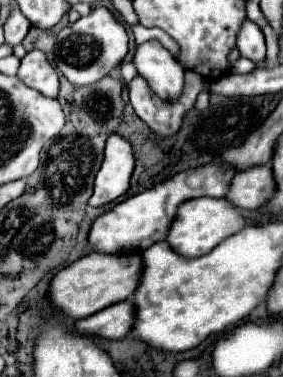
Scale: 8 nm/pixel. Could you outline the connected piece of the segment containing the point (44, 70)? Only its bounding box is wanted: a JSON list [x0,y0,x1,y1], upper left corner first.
[18,51,60,99]

